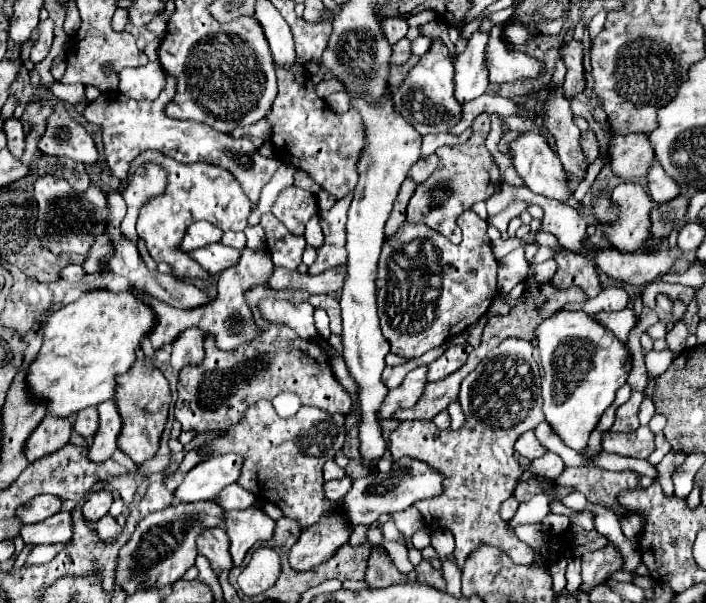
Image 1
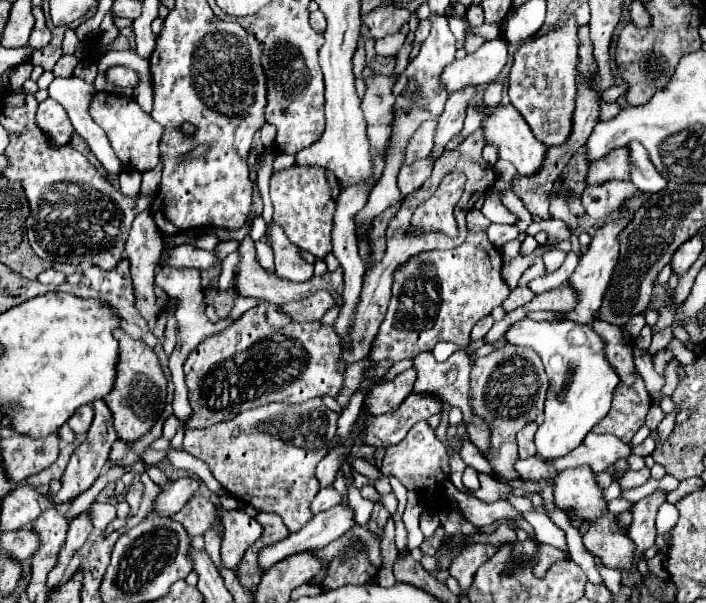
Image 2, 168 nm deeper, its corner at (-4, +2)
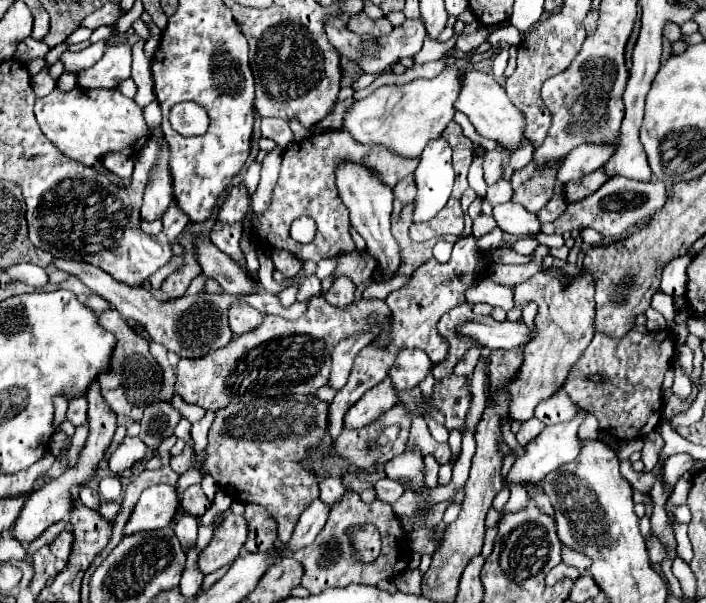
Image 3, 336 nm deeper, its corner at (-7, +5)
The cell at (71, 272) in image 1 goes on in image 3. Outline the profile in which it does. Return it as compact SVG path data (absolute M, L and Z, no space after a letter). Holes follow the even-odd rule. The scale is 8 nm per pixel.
M16 264L12 268L6 270L12 278L16 280L22 280L34 288L42 288L48 284L48 274L44 268L36 266L36 264Z

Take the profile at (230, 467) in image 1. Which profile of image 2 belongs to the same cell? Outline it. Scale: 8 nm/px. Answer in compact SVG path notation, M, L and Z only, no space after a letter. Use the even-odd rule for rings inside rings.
M179 479L175 483L169 483L155 497L153 513L163 517L173 517L177 511L183 509L183 505L193 497L197 489L199 489L199 481L195 479Z

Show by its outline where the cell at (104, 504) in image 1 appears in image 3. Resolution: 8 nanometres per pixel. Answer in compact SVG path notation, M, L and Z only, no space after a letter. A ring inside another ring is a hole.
M64 530L60 532L60 536L54 540L54 544L50 546L52 554L62 560L62 562L68 562L68 556L70 556L70 550L72 550L72 542L74 542L74 534L70 530Z

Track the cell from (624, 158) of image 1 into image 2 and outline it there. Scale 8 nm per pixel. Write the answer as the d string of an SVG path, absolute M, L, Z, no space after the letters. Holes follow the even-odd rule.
M623 147L623 149L615 149L607 157L601 157L589 165L587 185L599 185L613 179L629 181L629 175L631 175L629 151Z

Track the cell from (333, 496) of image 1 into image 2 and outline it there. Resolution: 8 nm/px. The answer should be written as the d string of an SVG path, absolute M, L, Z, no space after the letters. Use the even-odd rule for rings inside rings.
M327 487L327 489L321 489L317 495L315 495L315 499L313 499L313 503L311 503L311 513L321 513L321 511L327 511L327 509L331 509L333 505L339 505L339 501L341 501L341 493L339 491L335 491L333 487Z

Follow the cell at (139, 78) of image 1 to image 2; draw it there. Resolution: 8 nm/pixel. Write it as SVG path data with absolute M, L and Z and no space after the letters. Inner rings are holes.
M111 67L111 69L107 69L105 79L107 79L107 83L117 85L117 87L135 87L139 81L139 75L127 67Z

